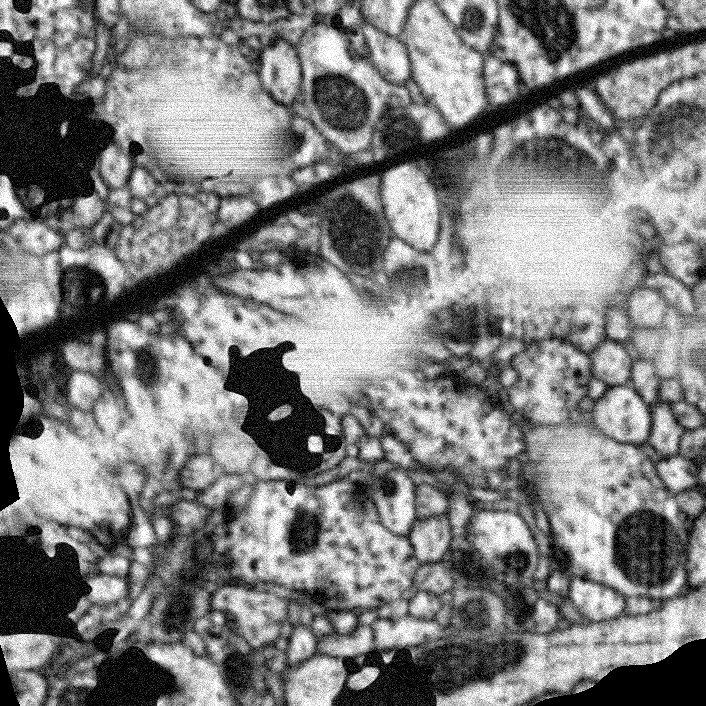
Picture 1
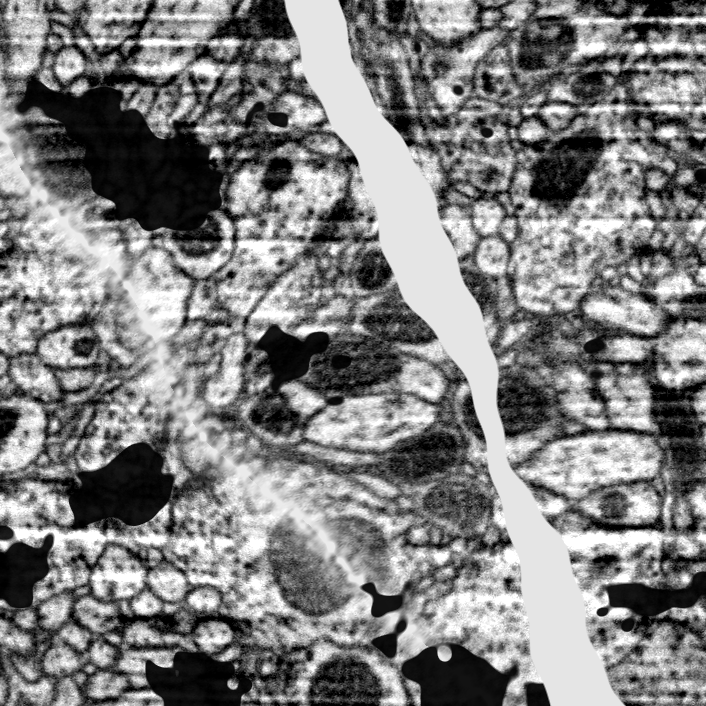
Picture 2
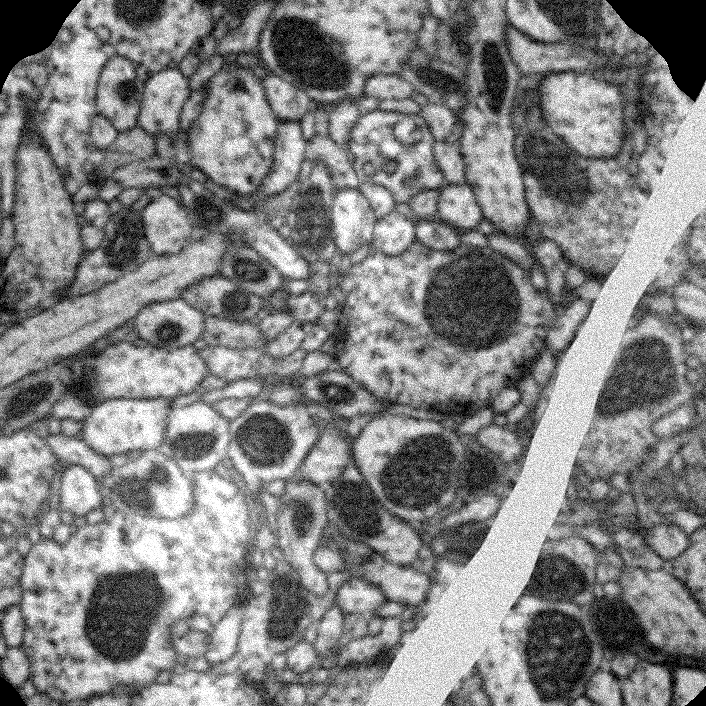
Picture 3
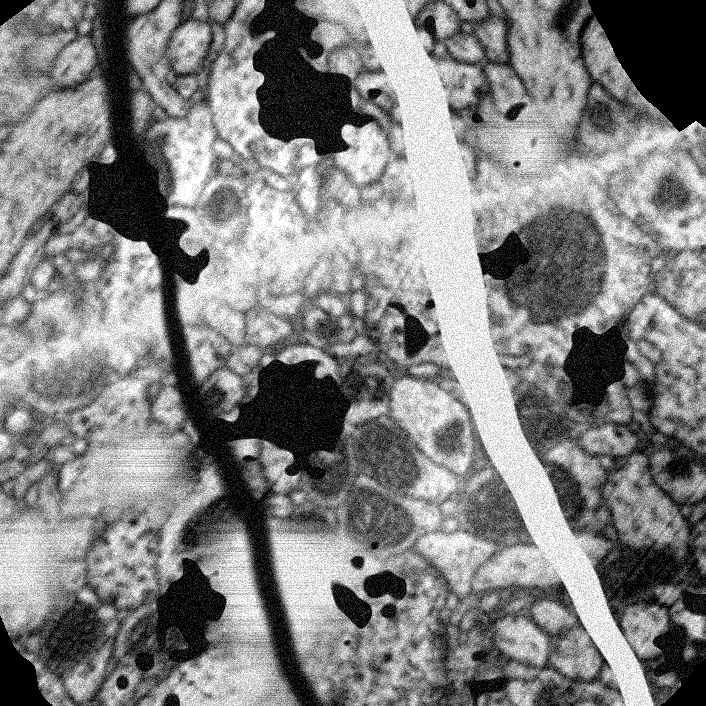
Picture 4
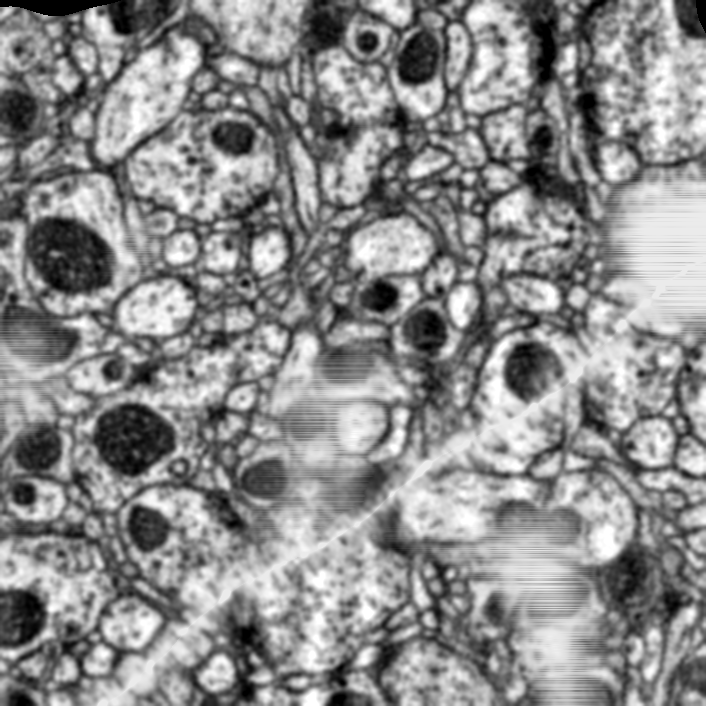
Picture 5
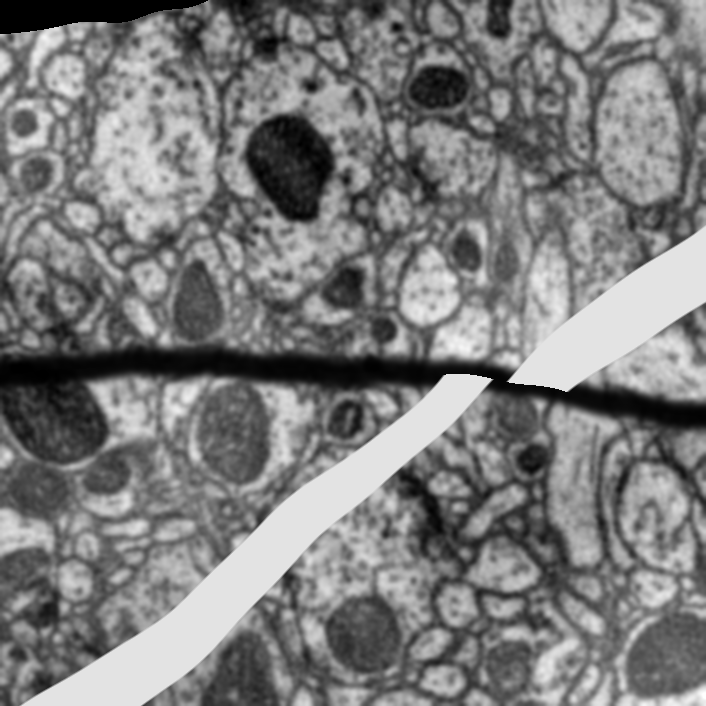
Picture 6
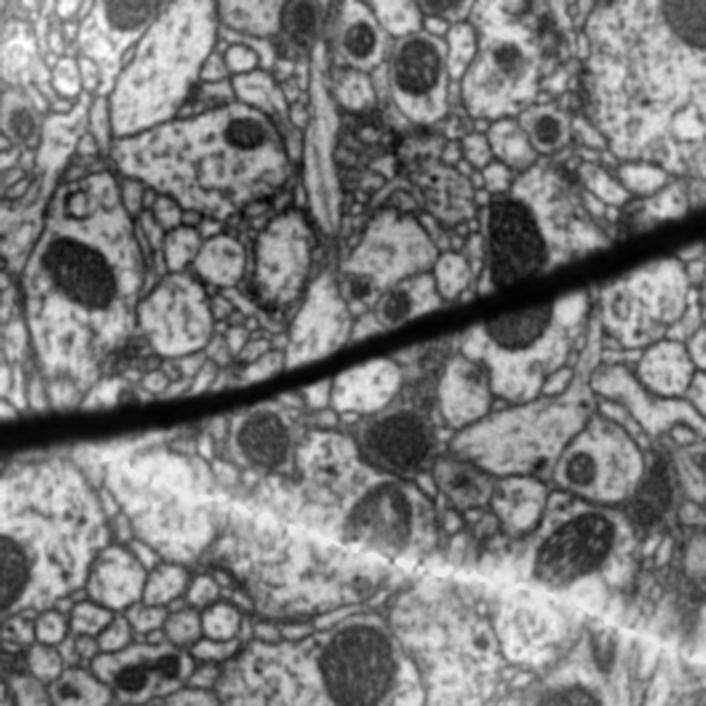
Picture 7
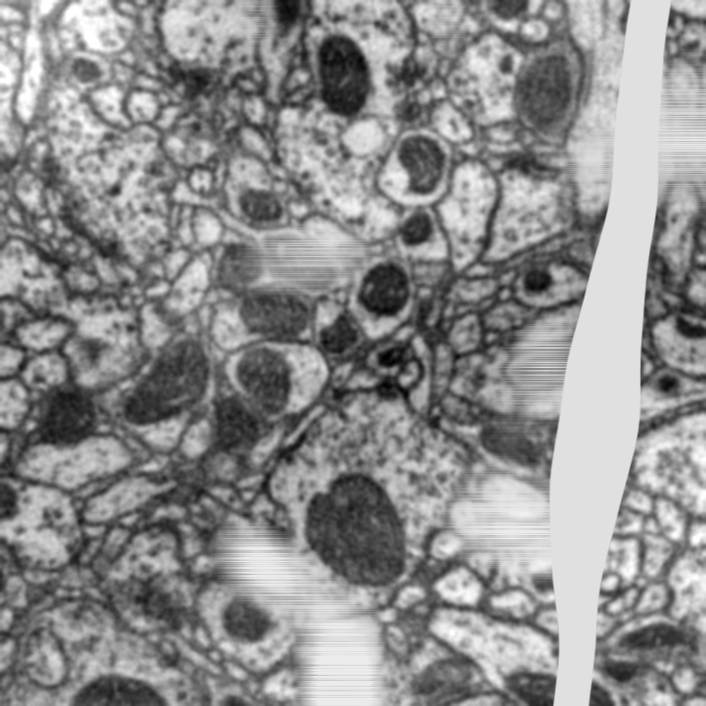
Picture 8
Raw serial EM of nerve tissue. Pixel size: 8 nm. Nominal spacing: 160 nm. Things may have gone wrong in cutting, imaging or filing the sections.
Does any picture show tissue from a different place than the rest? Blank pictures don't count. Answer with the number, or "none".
none

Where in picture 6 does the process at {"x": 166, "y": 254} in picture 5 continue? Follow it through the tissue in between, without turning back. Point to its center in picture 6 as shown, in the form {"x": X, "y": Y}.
{"x": 393, "y": 210}

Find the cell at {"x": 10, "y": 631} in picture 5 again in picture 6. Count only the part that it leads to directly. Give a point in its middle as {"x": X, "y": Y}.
{"x": 655, "y": 514}

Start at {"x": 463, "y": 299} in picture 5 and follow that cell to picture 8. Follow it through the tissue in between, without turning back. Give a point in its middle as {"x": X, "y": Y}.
{"x": 208, "y": 228}

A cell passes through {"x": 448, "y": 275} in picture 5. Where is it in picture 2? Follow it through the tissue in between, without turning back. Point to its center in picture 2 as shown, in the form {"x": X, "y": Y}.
{"x": 487, "y": 214}

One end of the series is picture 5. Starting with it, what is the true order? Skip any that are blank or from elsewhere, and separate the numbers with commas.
5, 7, 1, 2, 4, 8, 3, 6

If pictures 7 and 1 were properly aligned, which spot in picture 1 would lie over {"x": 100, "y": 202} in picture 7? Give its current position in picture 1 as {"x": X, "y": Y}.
{"x": 221, "y": 543}

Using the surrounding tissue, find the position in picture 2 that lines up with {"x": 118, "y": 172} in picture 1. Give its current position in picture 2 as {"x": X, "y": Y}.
{"x": 543, "y": 118}

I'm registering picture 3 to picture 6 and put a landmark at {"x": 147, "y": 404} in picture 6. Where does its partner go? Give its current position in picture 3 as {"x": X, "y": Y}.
{"x": 449, "y": 556}

